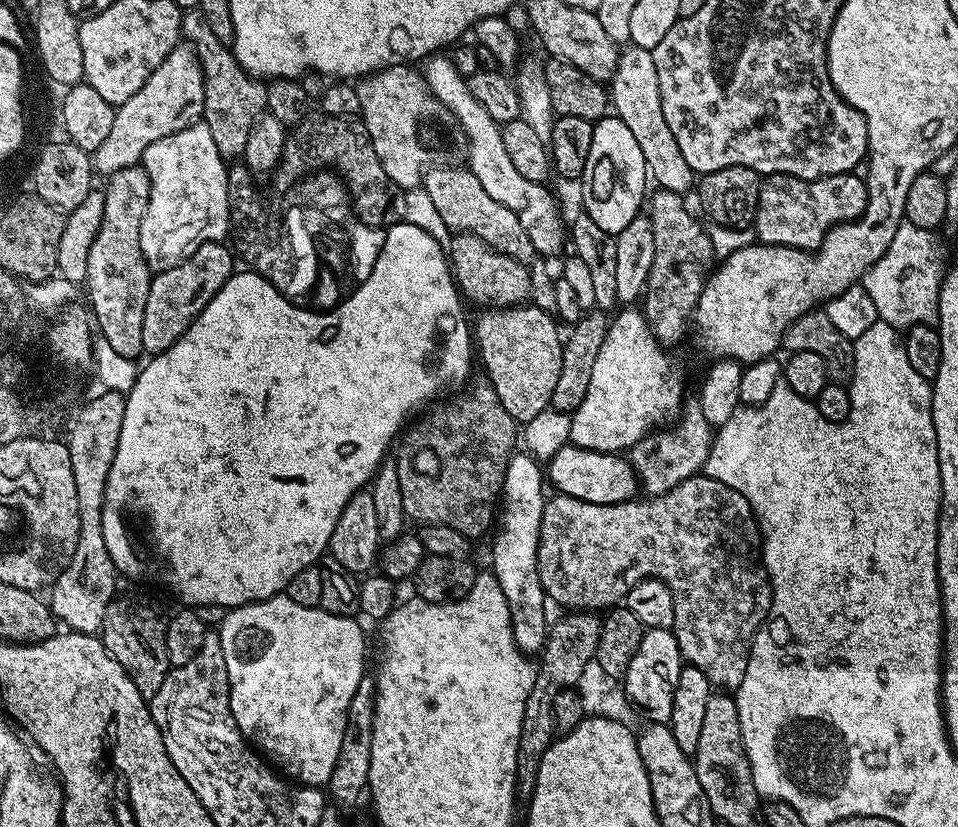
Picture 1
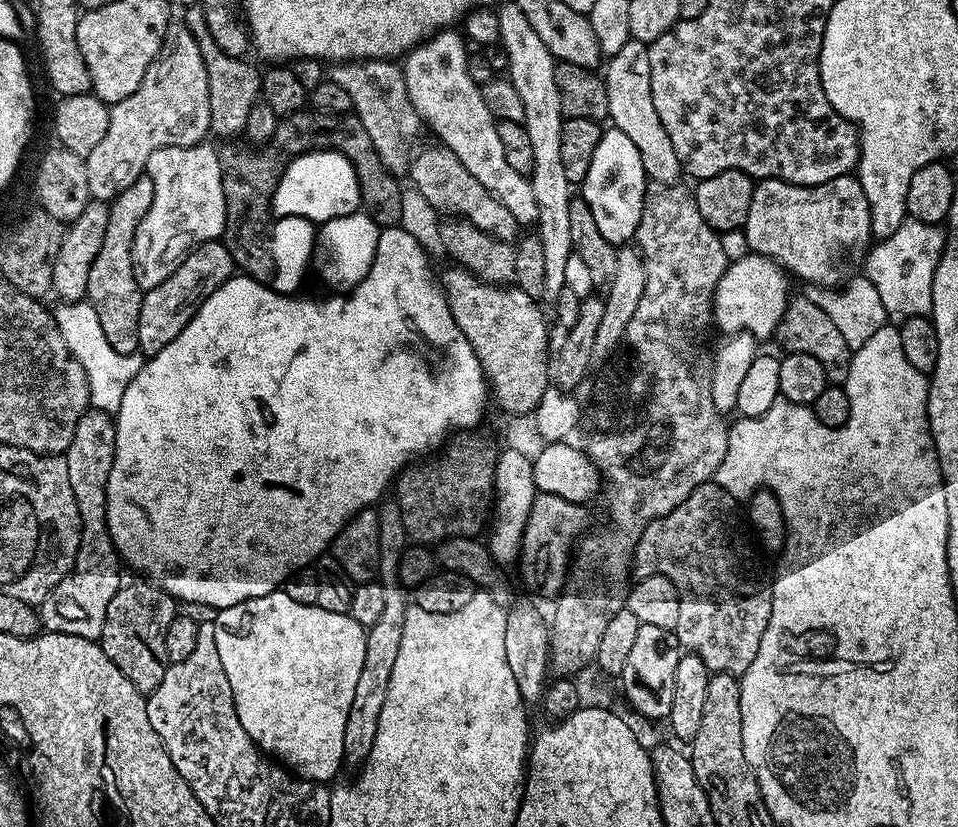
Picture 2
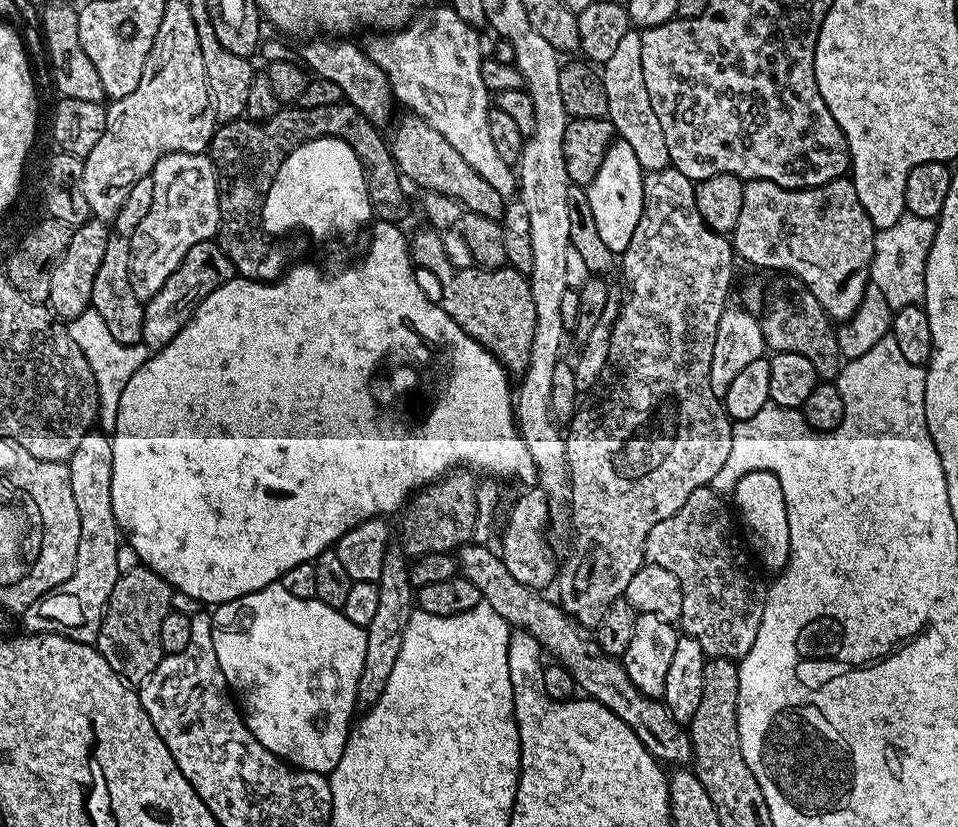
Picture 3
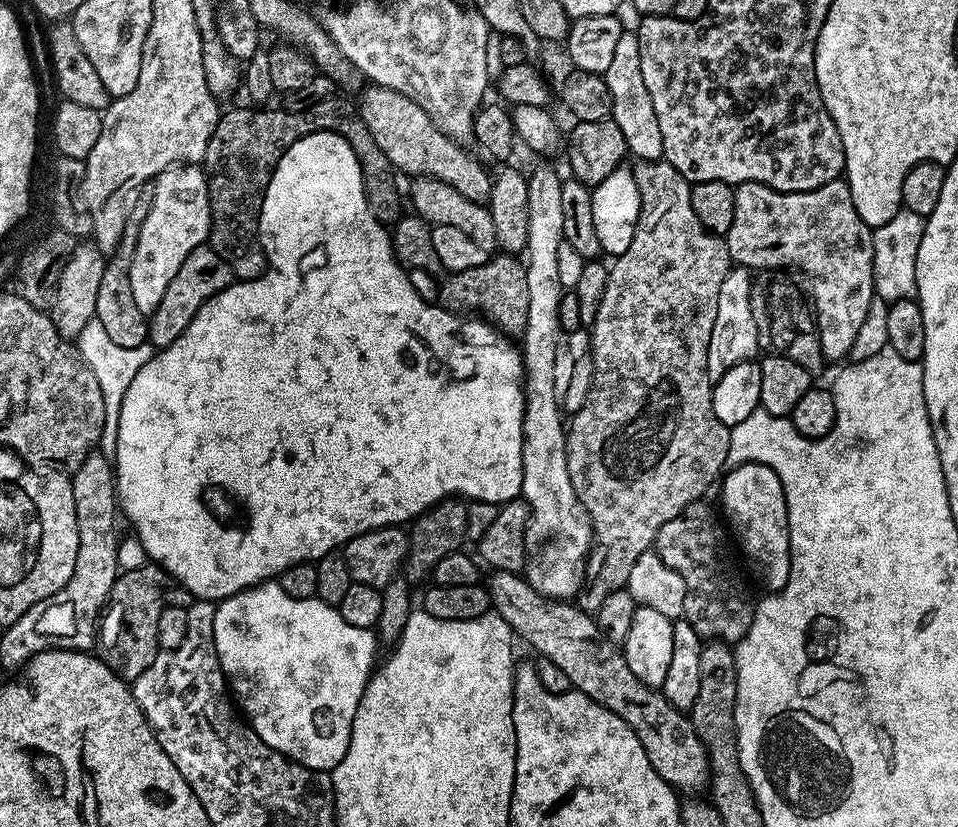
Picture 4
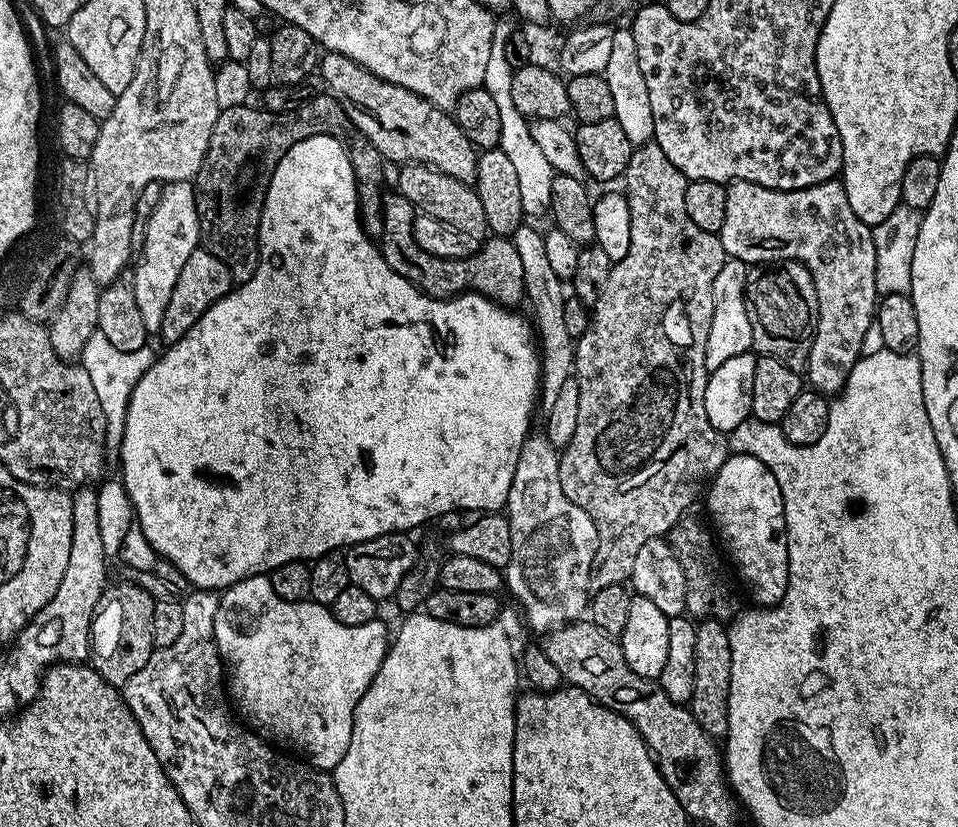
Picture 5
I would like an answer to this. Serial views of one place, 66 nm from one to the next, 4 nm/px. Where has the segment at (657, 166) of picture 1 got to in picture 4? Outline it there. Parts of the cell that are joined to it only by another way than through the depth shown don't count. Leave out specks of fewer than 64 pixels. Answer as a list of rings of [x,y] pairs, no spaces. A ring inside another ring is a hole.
[[[626,30],[622,38],[618,38],[618,50],[610,61],[610,70],[603,74],[608,84],[612,99],[610,119],[622,130],[622,138],[626,138],[629,153],[637,161],[658,160],[663,157],[662,130],[658,130],[658,114],[654,114],[654,102],[650,102],[650,90],[646,90],[646,82],[642,82],[642,58],[638,58],[638,38],[635,31]]]

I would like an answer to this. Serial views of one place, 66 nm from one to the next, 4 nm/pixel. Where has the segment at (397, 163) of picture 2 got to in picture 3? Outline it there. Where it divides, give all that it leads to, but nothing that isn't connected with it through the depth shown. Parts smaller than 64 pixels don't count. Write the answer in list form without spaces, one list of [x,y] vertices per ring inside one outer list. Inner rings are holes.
[[[318,36],[304,45],[300,54],[305,67],[318,78],[329,80],[339,86],[343,92],[344,100],[352,104],[372,124],[384,125],[388,121],[393,106],[396,106],[395,97],[389,79],[378,65],[370,59],[367,51],[360,49],[352,42],[344,40],[334,42],[332,38]]]

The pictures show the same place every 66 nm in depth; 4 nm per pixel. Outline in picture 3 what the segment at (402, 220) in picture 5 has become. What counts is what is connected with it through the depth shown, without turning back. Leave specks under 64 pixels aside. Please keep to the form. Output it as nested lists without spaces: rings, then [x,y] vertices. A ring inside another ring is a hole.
[[[427,227],[411,235],[409,252],[417,267],[422,266],[438,280],[440,307],[458,322],[467,336],[487,348],[509,373],[523,373],[530,358],[530,342],[534,342],[535,308],[529,277],[511,266],[456,268],[444,252],[441,233],[435,227]]]

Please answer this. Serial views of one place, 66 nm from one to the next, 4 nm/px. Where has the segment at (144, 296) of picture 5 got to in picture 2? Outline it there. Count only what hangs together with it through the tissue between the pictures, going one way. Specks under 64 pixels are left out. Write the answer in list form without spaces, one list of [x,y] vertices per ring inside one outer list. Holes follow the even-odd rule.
[[[208,142],[154,150],[154,154],[150,154],[148,159],[146,174],[154,182],[154,202],[150,202],[150,210],[146,218],[138,222],[138,230],[134,234],[132,247],[136,281],[142,290],[158,286],[158,282],[170,278],[177,264],[199,244],[205,244],[207,240],[219,241],[224,235],[224,223],[228,221],[226,198],[222,194],[220,153],[215,147],[212,149]]]

